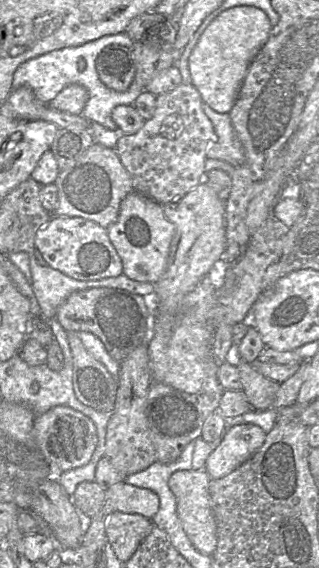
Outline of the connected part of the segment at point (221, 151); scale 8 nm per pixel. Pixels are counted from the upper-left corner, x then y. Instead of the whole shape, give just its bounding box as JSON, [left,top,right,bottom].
[202,102,245,167]

